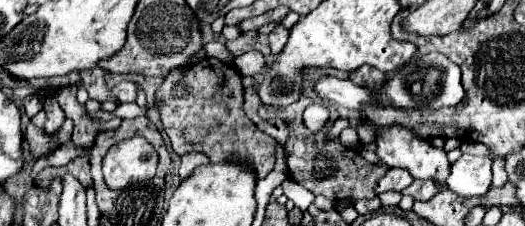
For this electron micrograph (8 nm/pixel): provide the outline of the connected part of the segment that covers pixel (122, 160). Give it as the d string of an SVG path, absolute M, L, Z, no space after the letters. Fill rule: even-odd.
M130 138L114 144L104 162L104 180L108 188L124 188L132 182L144 182L154 178L158 166L158 154L144 138Z

